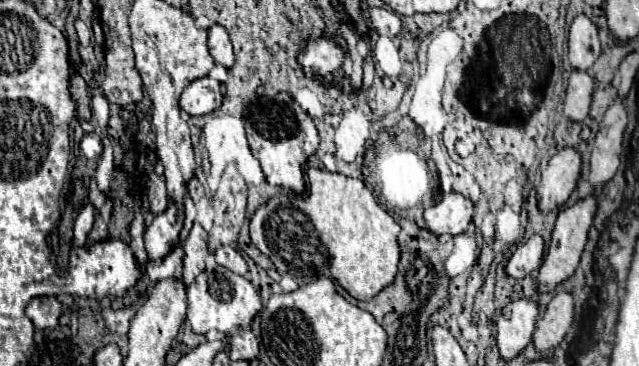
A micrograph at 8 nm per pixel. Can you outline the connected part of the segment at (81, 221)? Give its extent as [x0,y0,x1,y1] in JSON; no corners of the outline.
[73,203,95,247]

